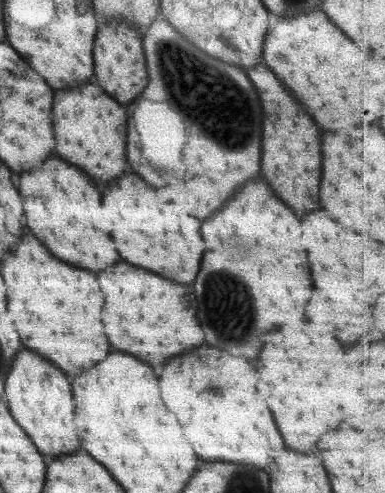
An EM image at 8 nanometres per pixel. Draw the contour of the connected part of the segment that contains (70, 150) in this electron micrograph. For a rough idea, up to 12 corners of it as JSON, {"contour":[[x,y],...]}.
{"contour":[[100,87],[54,93],[56,155],[96,187],[126,169],[126,113]]}

